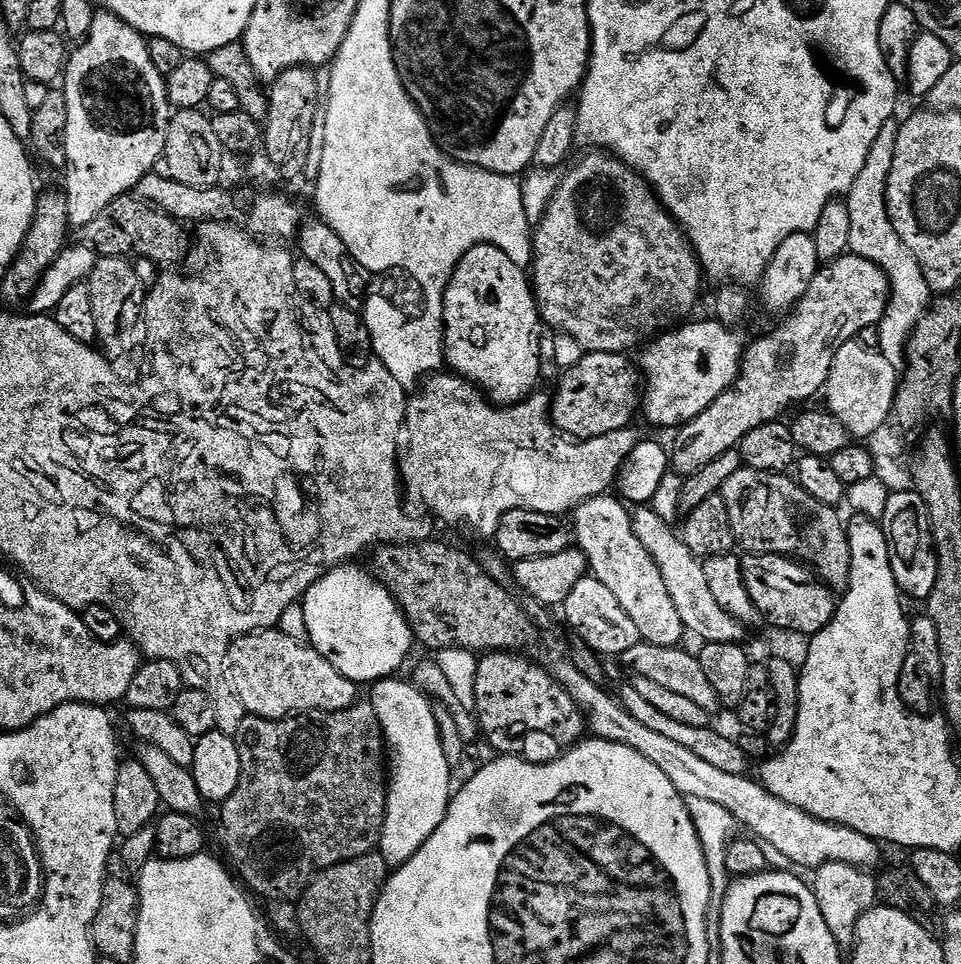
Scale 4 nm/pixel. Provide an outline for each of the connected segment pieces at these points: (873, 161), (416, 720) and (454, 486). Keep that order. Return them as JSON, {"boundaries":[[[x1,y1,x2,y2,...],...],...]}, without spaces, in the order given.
{"boundaries":[[[895,119,886,122,874,138,874,146,870,146,870,154,866,154,866,166,862,166,858,178,854,178,854,186,848,191,846,203,850,210,850,246,848,252,874,262,888,279,888,305,884,317,877,324,879,351,897,370,903,369,904,354,908,351,908,339,918,326,934,299,932,288,926,282,926,274,922,274,922,266,918,266,918,258,906,250,902,238,898,238,898,230,890,222,890,214,886,206,886,186,890,178,890,166,894,166,894,142,898,138,900,124]],[[385,678,371,685,370,702,378,714,380,729,384,731,387,759,390,761,388,805,380,835,378,851,389,869,395,870,442,826,448,804,454,795,453,765,448,763,433,701,407,679]],[[433,374,419,385,418,393,420,396,413,395,408,401,408,409,404,415,404,427,402,429,402,451,398,456,400,465,400,475,403,483,433,512,431,515,437,521,445,520,448,524,461,524,464,528,469,528,476,536,495,537,498,530,498,522,502,522,502,514,506,514,510,510,534,510,542,514,550,514,551,516,563,517,565,514,571,513,579,504,586,502,595,496,603,496,616,483,616,476,620,473,622,462,626,462,626,458,630,454,630,450,634,450,634,446,638,446,642,439,641,433,635,432,635,427,629,426,622,430,614,430,614,434,602,434,602,438,594,438,593,440,581,440,573,442,569,437,556,431,552,425,550,415,550,396,546,391,537,390,532,393,528,399,521,401,520,404,510,404,507,406,497,406,469,380,455,374]]]}

